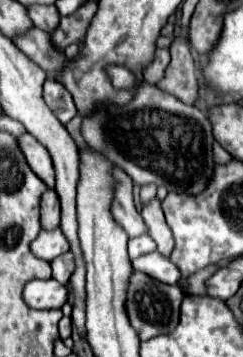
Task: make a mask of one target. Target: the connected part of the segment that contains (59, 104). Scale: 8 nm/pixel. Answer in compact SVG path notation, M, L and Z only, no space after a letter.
M47 79L45 85L43 85L43 99L45 103L49 105L49 109L53 111L53 115L65 125L69 123L75 115L77 115L77 109L75 109L75 103L73 103L73 97L69 95L69 91L55 79Z

